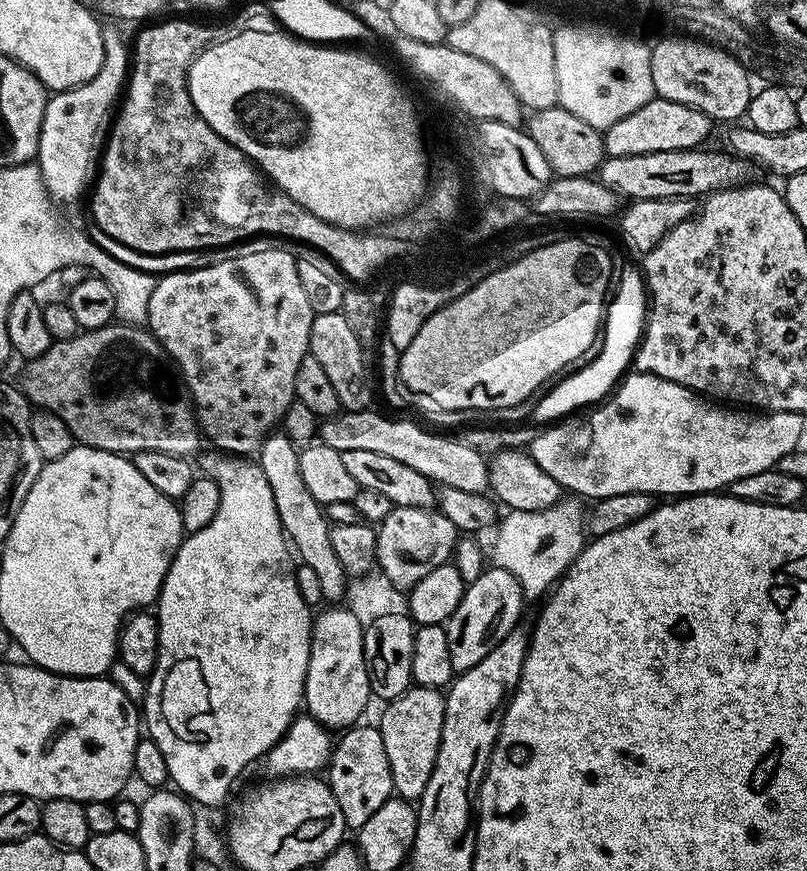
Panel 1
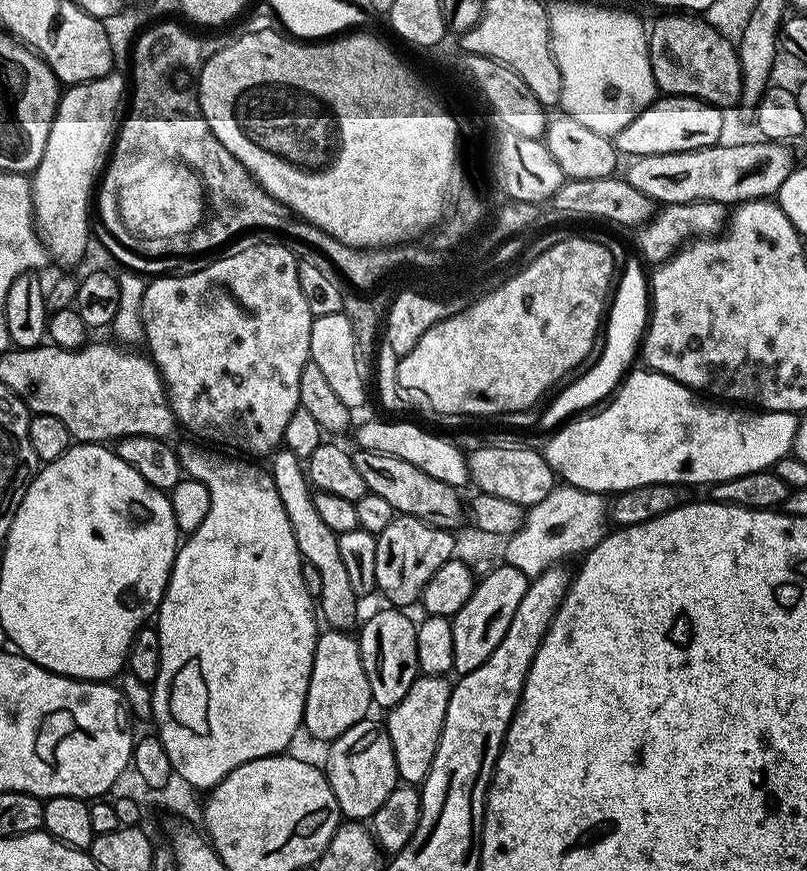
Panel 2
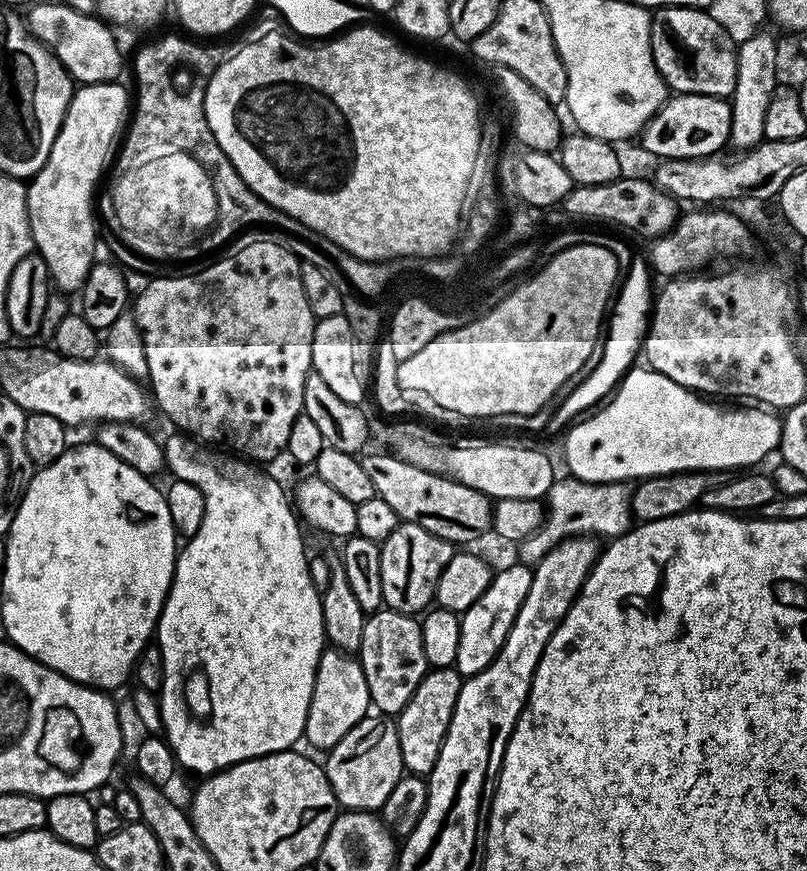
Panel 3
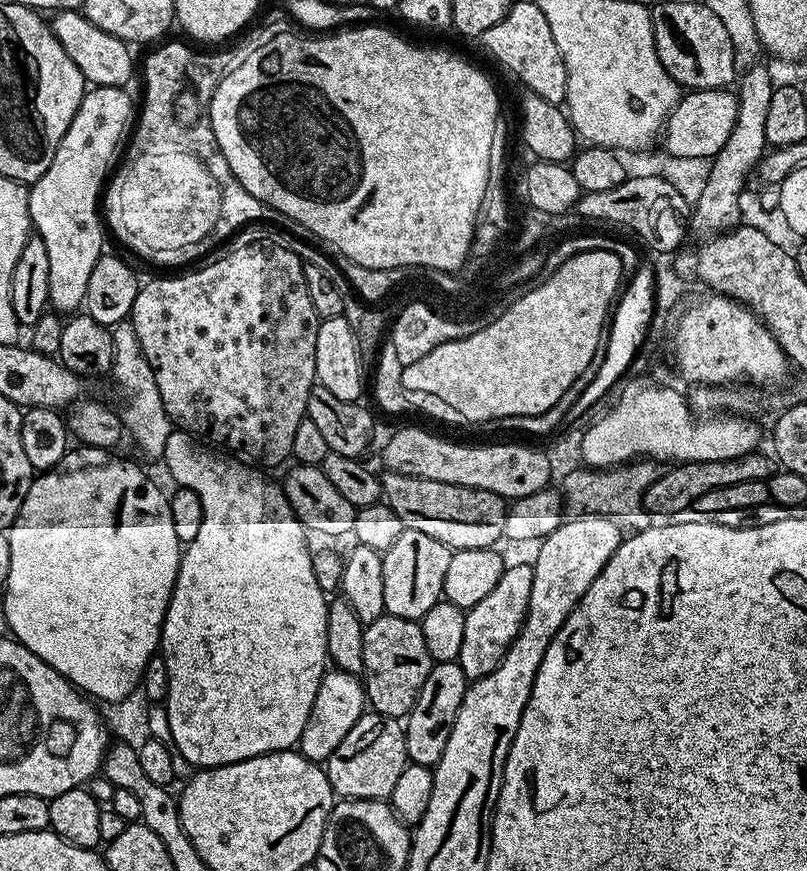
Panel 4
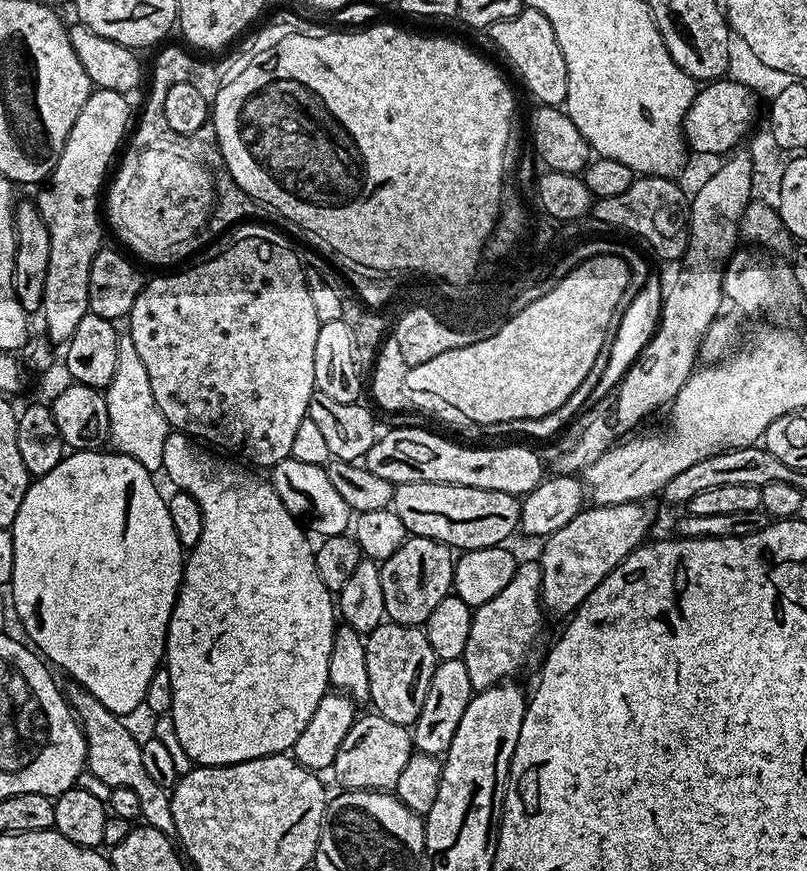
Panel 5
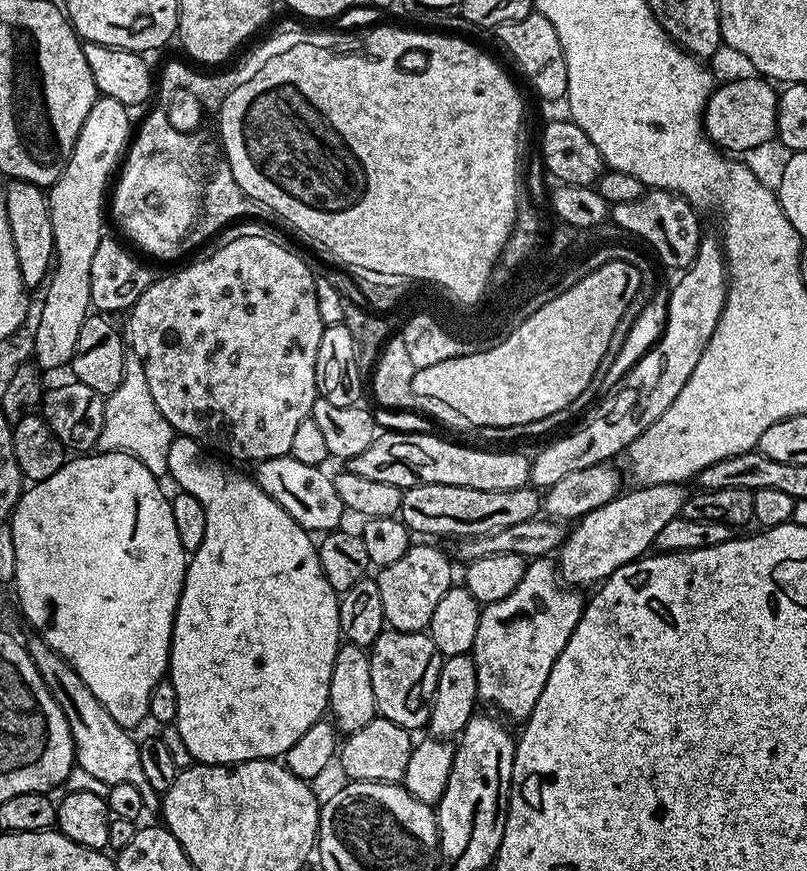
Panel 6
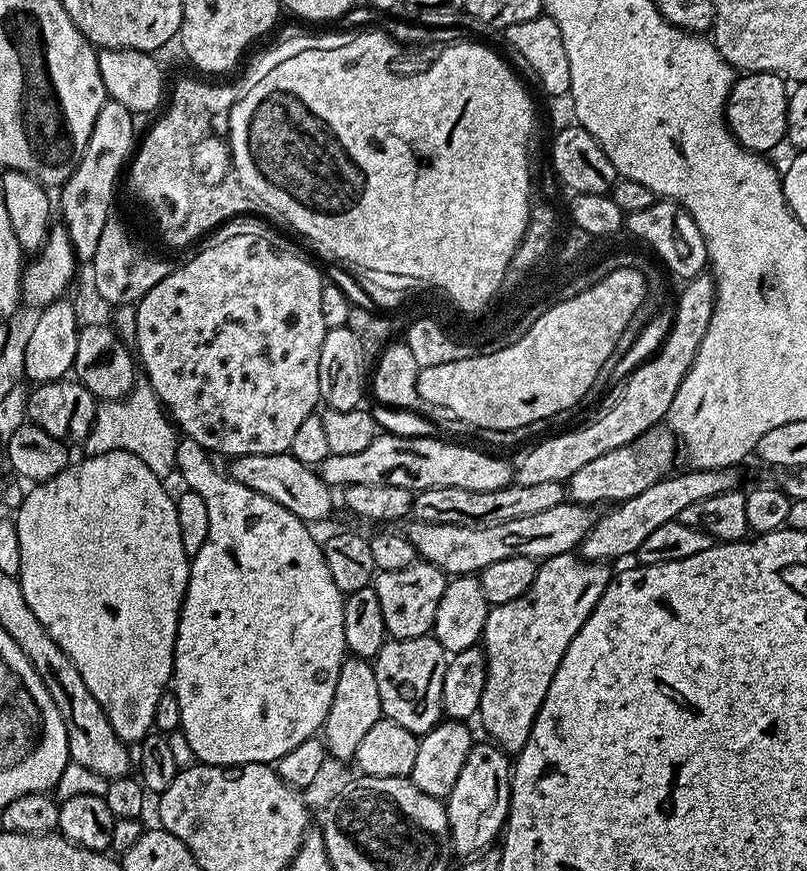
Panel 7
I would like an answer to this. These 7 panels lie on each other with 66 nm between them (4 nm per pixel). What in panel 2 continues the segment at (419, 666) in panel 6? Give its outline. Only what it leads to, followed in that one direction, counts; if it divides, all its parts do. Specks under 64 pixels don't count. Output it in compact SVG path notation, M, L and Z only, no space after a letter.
M383 606L368 621L358 628L362 666L366 670L366 678L370 682L373 705L378 709L393 708L402 698L406 698L406 690L421 675L418 666L418 638L416 637L415 619L411 620L407 611L395 606Z

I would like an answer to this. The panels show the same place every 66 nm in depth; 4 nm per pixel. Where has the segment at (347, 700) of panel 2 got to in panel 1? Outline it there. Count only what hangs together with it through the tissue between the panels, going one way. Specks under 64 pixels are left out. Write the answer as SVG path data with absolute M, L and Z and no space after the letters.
M328 606L312 622L310 662L304 679L303 707L307 715L329 730L347 730L357 723L368 700L373 699L364 657L365 625L348 608Z

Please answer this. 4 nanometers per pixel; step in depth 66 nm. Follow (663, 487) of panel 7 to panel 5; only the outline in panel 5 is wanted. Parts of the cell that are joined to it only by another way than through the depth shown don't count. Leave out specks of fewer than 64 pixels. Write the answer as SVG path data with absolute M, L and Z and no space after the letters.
M643 503L638 504L596 504L585 507L574 518L562 526L554 534L545 539L538 563L541 567L540 575L540 603L549 613L567 617L576 611L576 607L584 601L595 588L619 566L633 550L645 543L648 532L648 512Z

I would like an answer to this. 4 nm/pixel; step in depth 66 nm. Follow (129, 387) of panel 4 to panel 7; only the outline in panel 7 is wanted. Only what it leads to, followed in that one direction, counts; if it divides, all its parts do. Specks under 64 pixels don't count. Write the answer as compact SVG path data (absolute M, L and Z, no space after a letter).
M140 374L125 399L101 401L97 405L94 426L82 446L88 456L110 452L132 453L144 461L156 477L166 480L169 479L178 454L176 436L178 437L177 429L165 414L148 377Z

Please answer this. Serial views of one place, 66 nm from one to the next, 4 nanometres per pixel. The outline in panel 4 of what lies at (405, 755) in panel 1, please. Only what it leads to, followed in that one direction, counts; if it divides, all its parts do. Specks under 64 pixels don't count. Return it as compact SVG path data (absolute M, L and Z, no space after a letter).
M451 660L441 664L433 663L404 724L404 741L411 763L435 766L440 761L442 750L446 750L446 742L450 742L450 730L454 730L454 718L458 718L458 710L462 706L462 698L469 683L468 675L459 662Z

